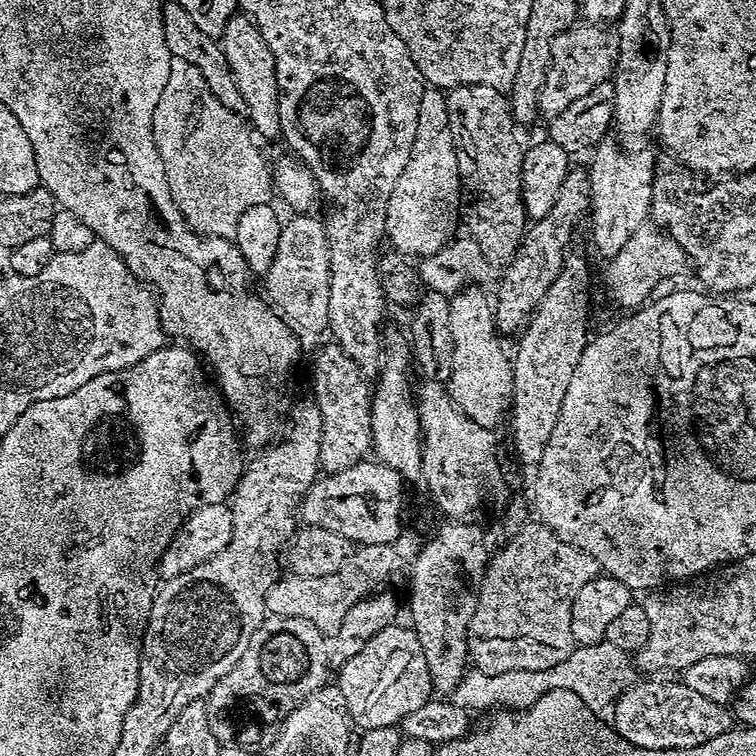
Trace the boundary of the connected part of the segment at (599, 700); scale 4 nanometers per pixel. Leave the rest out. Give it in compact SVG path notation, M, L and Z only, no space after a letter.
M601 642L577 647L566 663L546 670L544 680L548 680L548 684L564 684L562 691L573 692L591 712L600 714L603 708L611 709L616 700L633 686L638 676L635 671L637 669L629 653L618 650L618 646L613 644Z

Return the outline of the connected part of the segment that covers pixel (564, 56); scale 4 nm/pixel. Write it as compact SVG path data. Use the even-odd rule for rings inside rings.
M572 34L559 36L552 47L552 65L548 68L546 82L540 91L540 112L548 118L562 116L569 110L575 109L581 102L587 101L592 91L599 84L613 79L618 67L618 44L608 36L580 36L575 40Z

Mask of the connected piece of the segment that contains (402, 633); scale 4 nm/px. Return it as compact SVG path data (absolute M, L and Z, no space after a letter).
M391 626L377 633L356 657L350 658L338 670L343 707L351 723L364 732L397 727L401 720L429 703L434 692L426 654L422 654L415 632L408 626L398 627Z

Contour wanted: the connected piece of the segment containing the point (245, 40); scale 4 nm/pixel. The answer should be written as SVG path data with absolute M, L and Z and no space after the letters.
M235 14L226 24L225 32L218 39L218 45L224 52L228 68L238 86L238 94L242 94L242 102L246 102L246 110L243 115L246 117L251 131L261 141L263 141L262 139L277 139L280 136L280 119L278 118L280 87L274 70L274 54L270 54L270 48L263 41L262 34L247 16Z

